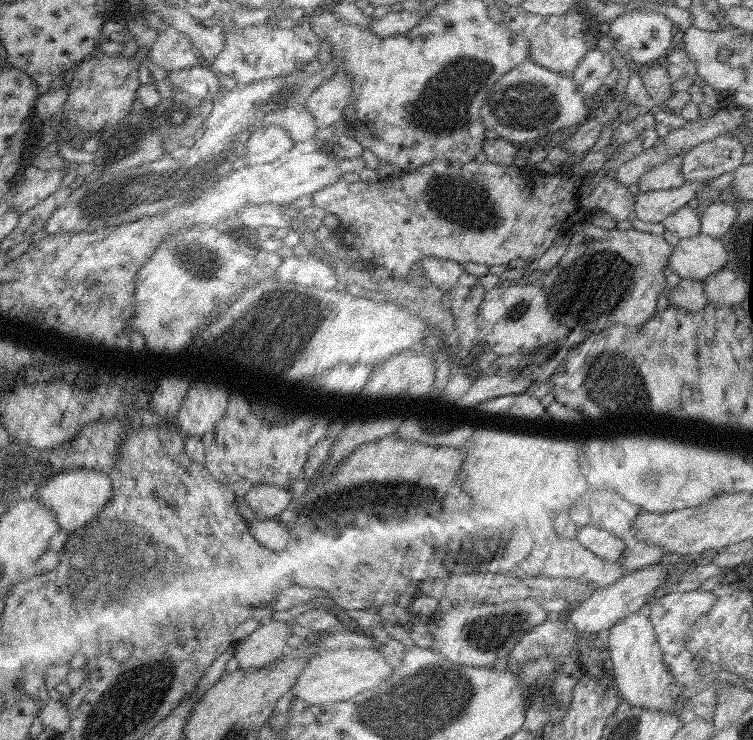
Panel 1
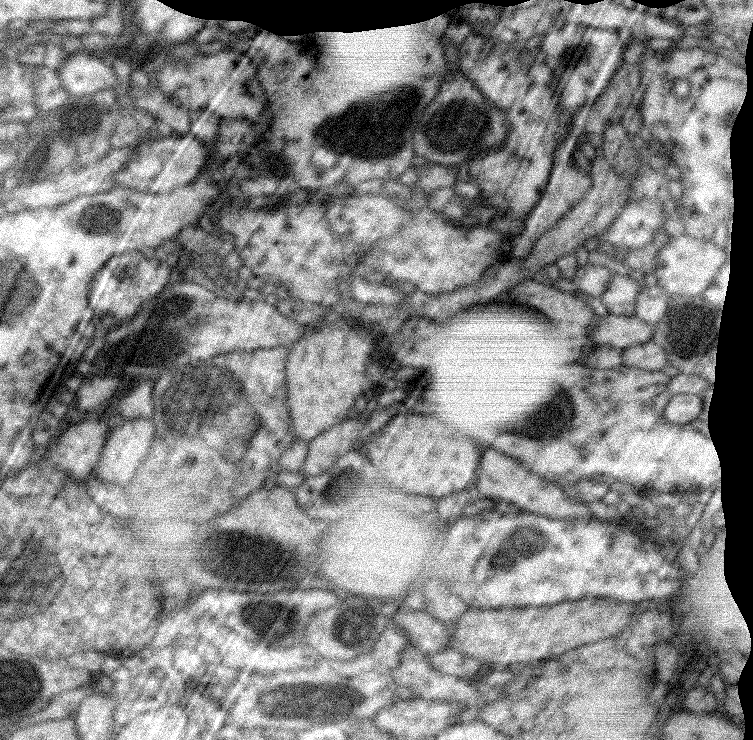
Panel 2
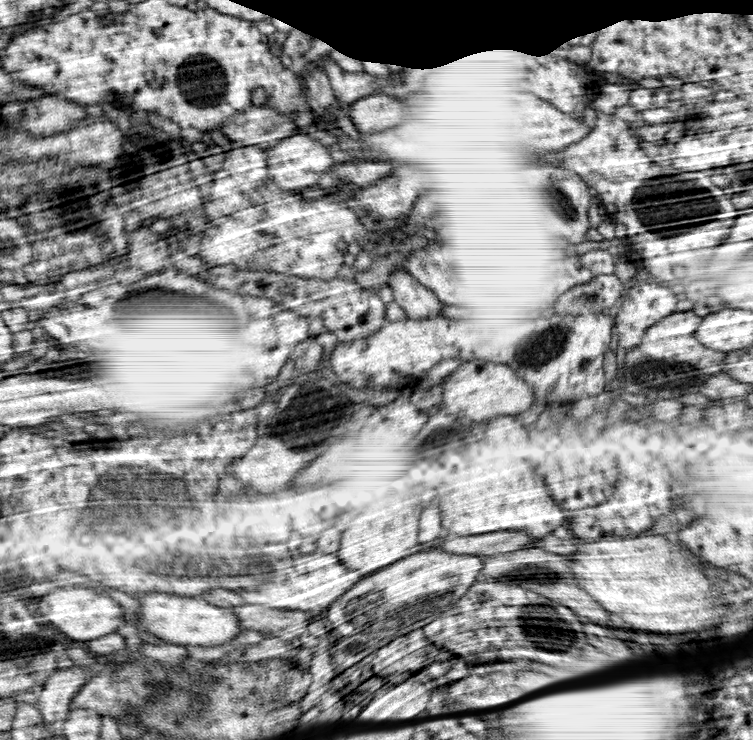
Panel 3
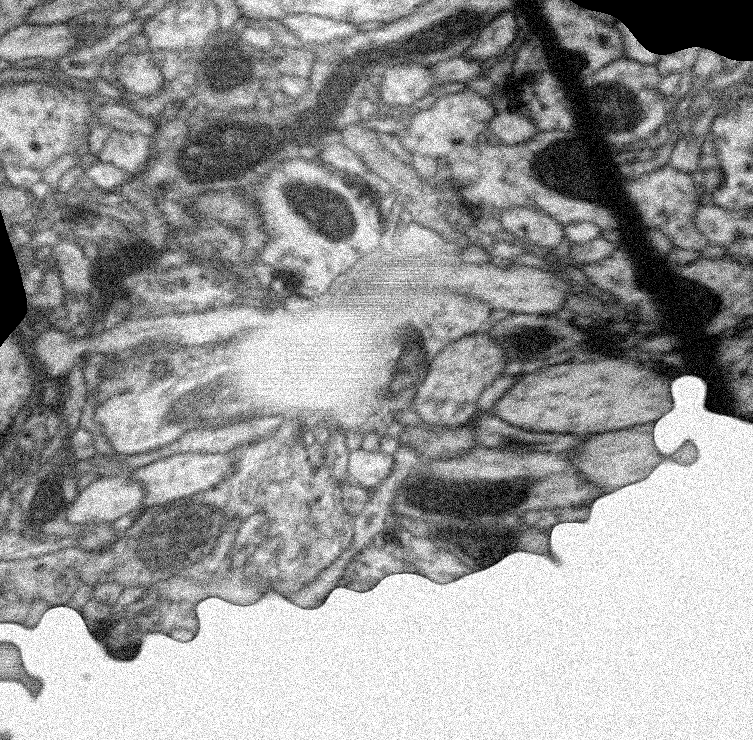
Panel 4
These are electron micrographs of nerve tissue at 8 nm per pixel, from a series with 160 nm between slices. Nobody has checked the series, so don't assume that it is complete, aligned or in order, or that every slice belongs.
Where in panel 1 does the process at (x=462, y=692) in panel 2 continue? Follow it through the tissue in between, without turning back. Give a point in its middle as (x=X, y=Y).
(x=553, y=556)

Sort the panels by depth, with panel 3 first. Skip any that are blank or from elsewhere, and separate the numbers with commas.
3, 4, 1, 2

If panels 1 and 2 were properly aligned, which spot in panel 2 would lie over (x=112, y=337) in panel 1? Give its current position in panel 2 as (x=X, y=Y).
(x=61, y=326)

